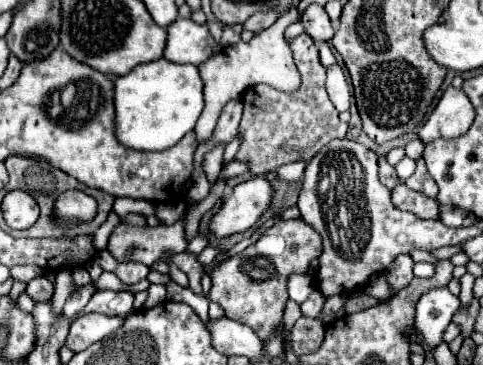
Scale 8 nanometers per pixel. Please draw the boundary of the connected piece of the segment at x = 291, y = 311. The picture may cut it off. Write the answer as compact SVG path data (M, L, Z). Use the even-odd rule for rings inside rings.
M292 300L286 304L286 310L284 310L284 328L286 328L286 334L290 332L290 328L294 326L294 322L302 316L300 312L300 306L296 306Z

